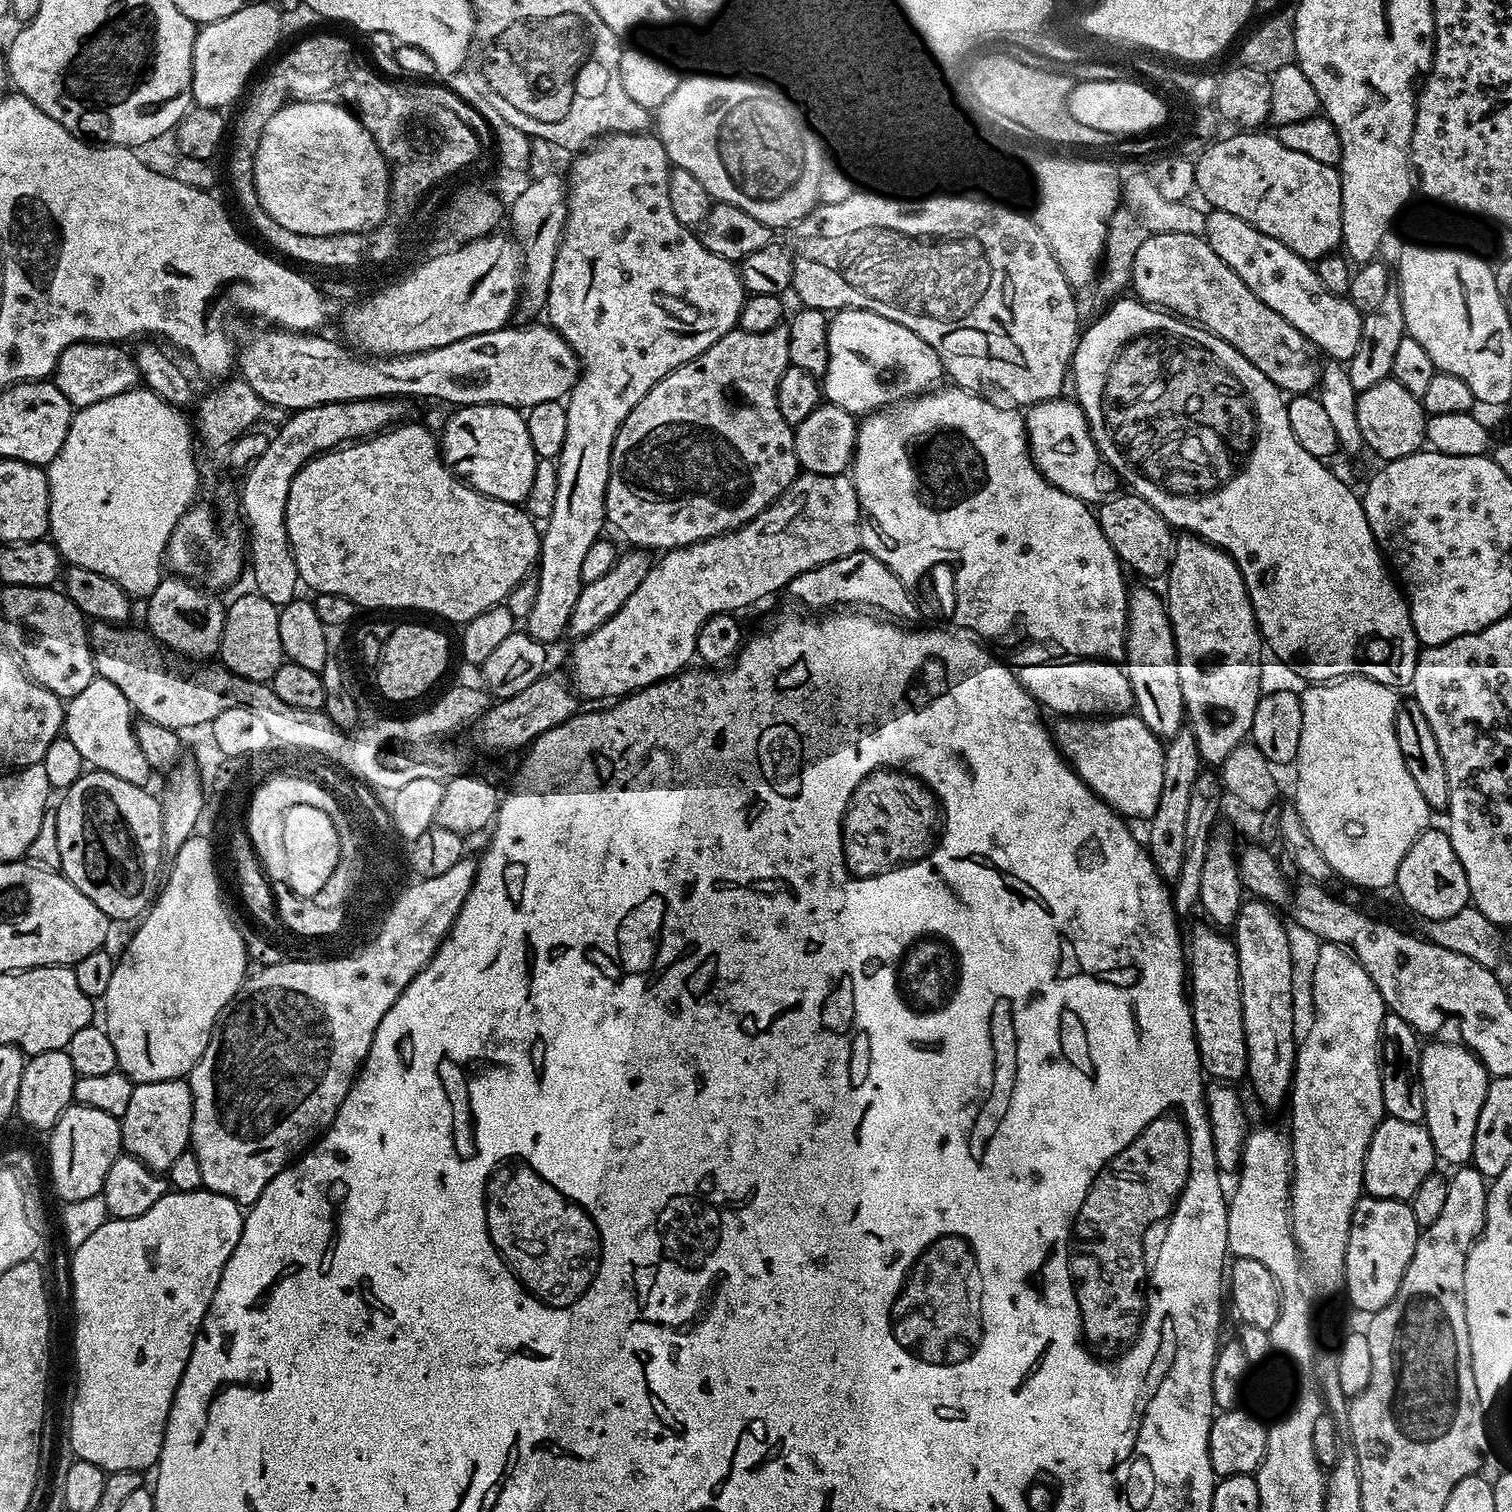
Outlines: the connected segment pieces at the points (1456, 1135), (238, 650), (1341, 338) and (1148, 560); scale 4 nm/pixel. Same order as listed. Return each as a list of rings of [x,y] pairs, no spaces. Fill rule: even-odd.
[[[1428,1042],[1420,1053],[1420,1081],[1424,1091],[1424,1119],[1434,1150],[1441,1161],[1451,1166],[1464,1166],[1471,1161],[1474,1150],[1474,1130],[1478,1114],[1486,1098],[1488,1072],[1478,1056],[1459,1042]]]
[[[249,590],[245,596],[238,597],[232,605],[229,603],[224,614],[219,663],[242,678],[271,681],[275,672],[286,663],[282,638],[278,634],[279,617],[278,605],[262,598],[255,590]]]
[[[1212,210],[1207,213],[1204,236],[1214,254],[1218,254],[1218,258],[1222,258],[1222,262],[1226,262],[1226,266],[1230,266],[1230,270],[1234,270],[1234,274],[1238,274],[1238,278],[1242,278],[1242,282],[1246,282],[1246,286],[1254,290],[1257,298],[1270,306],[1270,310],[1282,314],[1282,318],[1286,318],[1286,322],[1290,322],[1294,330],[1301,332],[1313,349],[1321,348],[1325,352],[1323,355],[1330,360],[1346,362],[1354,358],[1354,350],[1358,350],[1358,338],[1362,338],[1364,317],[1347,296],[1330,294],[1330,290],[1322,286],[1322,278],[1318,278],[1315,267],[1305,257],[1290,250],[1280,240],[1262,234],[1242,218],[1234,218],[1234,214],[1225,212]]]
[[[1135,494],[1120,495],[1107,497],[1098,508],[1098,519],[1102,534],[1106,534],[1106,542],[1110,542],[1114,554],[1129,573],[1137,572],[1148,580],[1155,576],[1167,577],[1168,567],[1172,565],[1174,529],[1162,514],[1158,514],[1158,510],[1154,510],[1154,506],[1150,506],[1150,502]]]

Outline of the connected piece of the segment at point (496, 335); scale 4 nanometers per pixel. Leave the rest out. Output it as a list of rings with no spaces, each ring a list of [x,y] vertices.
[[[540,322],[525,323],[528,324],[525,328],[505,326],[490,330],[490,334],[474,334],[470,338],[450,342],[450,346],[387,358],[365,358],[353,354],[339,339],[327,340],[320,336],[324,334],[301,334],[272,326],[267,329],[269,332],[256,332],[244,345],[239,345],[238,372],[240,368],[239,375],[248,383],[250,390],[254,390],[254,394],[264,400],[265,405],[291,410],[293,413],[328,403],[414,396],[421,396],[424,400],[441,400],[451,406],[505,404],[511,408],[530,410],[539,404],[563,401],[580,379],[580,359],[572,347],[557,334],[555,328],[544,322],[536,323]]]

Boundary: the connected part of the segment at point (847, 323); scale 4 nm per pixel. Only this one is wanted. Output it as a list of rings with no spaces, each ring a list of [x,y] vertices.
[[[842,308],[831,313],[828,321],[828,365],[822,377],[822,396],[827,403],[837,404],[843,410],[851,412],[856,418],[860,418],[867,413],[887,408],[889,404],[897,404],[900,400],[921,396],[924,392],[937,387],[941,383],[940,376],[944,375],[944,365],[940,363],[940,356],[929,344],[922,342],[922,338],[918,338],[918,334],[914,334],[914,330],[906,330],[906,326],[902,326],[898,322],[890,322],[890,318],[882,318],[870,310],[862,310],[861,308]]]

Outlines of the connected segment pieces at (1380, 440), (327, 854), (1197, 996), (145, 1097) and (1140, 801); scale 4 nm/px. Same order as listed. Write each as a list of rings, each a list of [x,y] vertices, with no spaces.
[[[1389,378],[1370,386],[1365,392],[1359,393],[1356,401],[1358,402],[1358,426],[1362,429],[1362,438],[1369,449],[1373,448],[1381,456],[1381,461],[1397,460],[1403,456],[1419,452],[1425,447],[1426,413],[1424,406],[1420,403],[1419,396],[1410,394],[1410,390],[1406,390],[1406,386],[1402,386],[1398,381]]]
[[[312,805],[291,806],[286,809],[281,822],[281,846],[282,867],[286,880],[288,878],[287,887],[291,895],[296,898],[319,897],[330,882],[342,851],[331,814]]]
[[[1203,923],[1194,925],[1192,937],[1186,940],[1186,976],[1190,981],[1192,1029],[1196,1035],[1200,1067],[1216,1082],[1243,1081],[1248,1071],[1248,1047],[1246,1030],[1242,1026],[1236,941],[1211,923]]]
[[[184,1078],[136,1084],[130,1094],[130,1103],[126,1105],[126,1114],[119,1117],[119,1121],[123,1151],[141,1160],[151,1172],[167,1173],[178,1154],[189,1151],[192,1143],[192,1088]]]
[[[1129,714],[1126,716],[1109,716],[1107,718],[1060,718],[1057,719],[1056,725],[1051,725],[1050,735],[1056,741],[1056,746],[1060,750],[1061,756],[1072,765],[1072,768],[1078,774],[1078,778],[1082,778],[1084,785],[1092,791],[1095,796],[1105,800],[1113,812],[1119,812],[1125,818],[1133,816],[1136,820],[1147,821],[1158,810],[1158,798],[1162,798],[1162,766],[1164,765],[1164,749],[1165,745],[1162,743],[1161,737],[1152,733],[1146,726],[1146,722],[1142,722],[1139,716]]]

